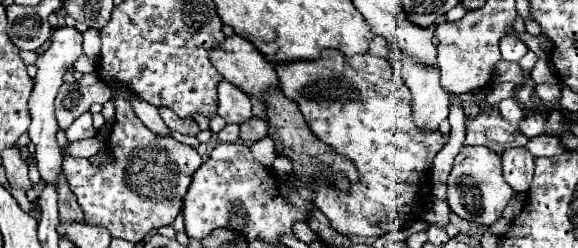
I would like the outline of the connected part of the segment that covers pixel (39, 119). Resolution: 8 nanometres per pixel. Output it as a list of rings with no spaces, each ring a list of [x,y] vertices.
[[[58,27],[54,29],[54,35],[52,35],[52,45],[38,57],[36,61],[36,67],[38,67],[38,73],[34,77],[34,89],[32,89],[32,97],[28,101],[28,107],[30,107],[30,117],[32,117],[32,123],[30,123],[30,139],[32,143],[36,145],[36,153],[34,153],[34,159],[38,163],[38,171],[40,171],[40,177],[46,181],[46,183],[58,183],[58,177],[62,175],[62,149],[60,145],[56,143],[56,131],[58,131],[58,123],[56,123],[56,117],[54,117],[54,99],[58,95],[58,89],[60,85],[64,83],[62,77],[66,73],[66,69],[82,55],[82,33],[74,27]]]

